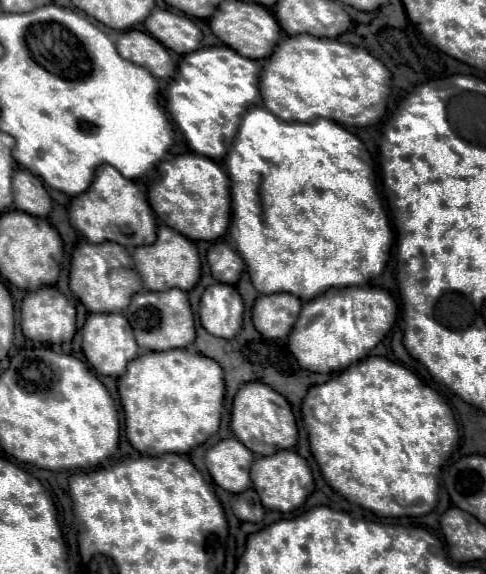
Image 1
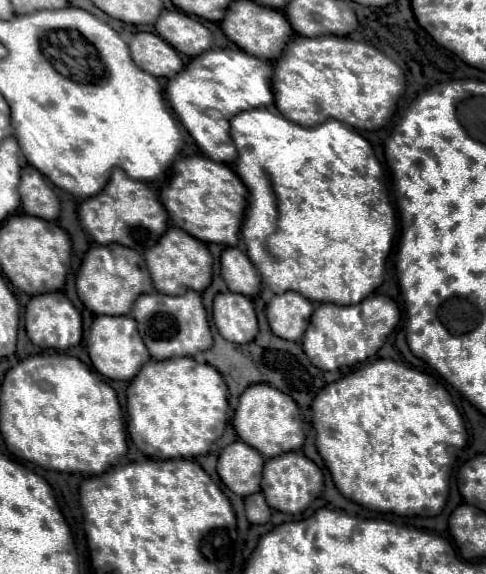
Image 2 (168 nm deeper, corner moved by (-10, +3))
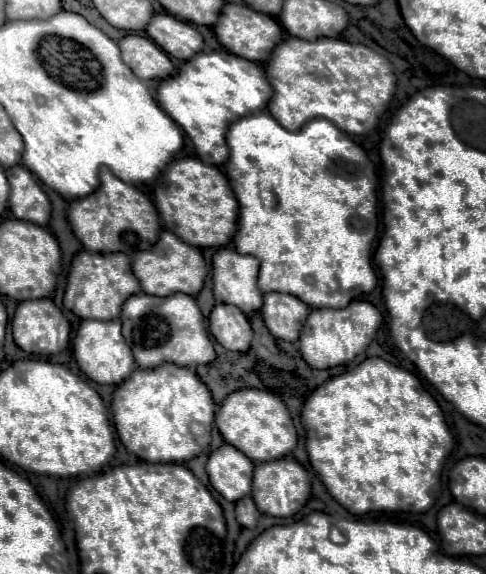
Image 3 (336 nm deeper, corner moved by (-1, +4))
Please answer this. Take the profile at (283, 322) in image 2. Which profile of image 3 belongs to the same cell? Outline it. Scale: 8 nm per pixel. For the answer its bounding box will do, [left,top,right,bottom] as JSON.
[262,292,310,342]

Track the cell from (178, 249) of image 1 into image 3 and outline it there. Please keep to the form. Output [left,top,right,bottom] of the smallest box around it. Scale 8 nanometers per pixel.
[132,230,206,296]

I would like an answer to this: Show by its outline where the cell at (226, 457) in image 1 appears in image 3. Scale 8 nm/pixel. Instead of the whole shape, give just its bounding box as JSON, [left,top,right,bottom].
[206,444,252,502]

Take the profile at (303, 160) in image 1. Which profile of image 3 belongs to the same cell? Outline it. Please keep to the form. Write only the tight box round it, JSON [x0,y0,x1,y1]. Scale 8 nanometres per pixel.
[226,112,378,308]

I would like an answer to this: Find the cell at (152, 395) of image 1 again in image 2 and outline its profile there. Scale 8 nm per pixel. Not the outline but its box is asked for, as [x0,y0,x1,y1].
[127,357,227,459]

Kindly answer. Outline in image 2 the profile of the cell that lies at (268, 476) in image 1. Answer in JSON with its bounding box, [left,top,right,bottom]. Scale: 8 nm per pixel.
[261,451,323,513]

